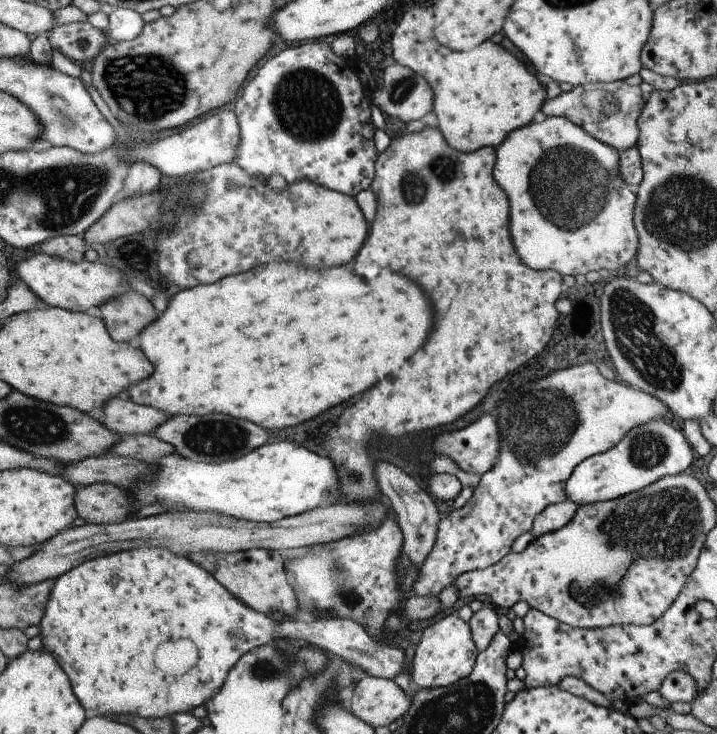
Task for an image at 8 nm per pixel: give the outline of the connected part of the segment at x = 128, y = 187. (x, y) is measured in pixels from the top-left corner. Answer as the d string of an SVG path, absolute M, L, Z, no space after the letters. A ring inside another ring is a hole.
M147 162L134 163L125 178L124 188L118 199L153 191L162 181L162 176L158 168Z

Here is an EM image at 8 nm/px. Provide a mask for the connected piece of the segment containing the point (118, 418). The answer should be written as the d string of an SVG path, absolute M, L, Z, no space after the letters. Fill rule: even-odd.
M128 395L110 399L97 416L100 422L113 433L120 436L152 435L170 418L167 412L151 406L134 404Z

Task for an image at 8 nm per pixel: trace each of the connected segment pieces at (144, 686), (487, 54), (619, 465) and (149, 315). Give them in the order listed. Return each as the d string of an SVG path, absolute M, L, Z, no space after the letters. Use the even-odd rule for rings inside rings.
M146 548L132 549L129 551L120 551L114 554L107 554L100 558L95 558L77 567L70 569L68 572L61 574L55 579L55 585L51 588L50 598L48 599L45 614L42 620L39 622L39 634L43 642L43 648L46 652L52 654L52 656L59 662L59 665L64 668L64 672L68 674L70 682L72 682L72 690L76 694L76 698L80 700L80 704L86 708L86 710L96 710L100 716L120 716L120 714L136 714L136 716L144 716L144 718L160 718L160 716L168 716L168 714L178 714L178 712L190 712L198 706L204 705L206 700L210 700L224 684L227 674L230 669L240 660L240 657L255 648L262 645L276 643L279 639L291 639L294 642L304 641L308 644L313 644L323 648L325 651L334 658L344 659L347 663L351 663L358 668L362 668L364 672L373 677L381 679L393 680L402 672L402 666L404 666L404 650L401 648L393 648L392 646L377 641L371 634L360 624L352 619L338 619L332 620L332 618L321 619L305 619L298 618L297 620L286 620L283 623L273 621L269 616L264 613L252 610L249 606L246 606L241 600L238 600L233 594L230 594L224 586L222 586L207 570L204 570L201 566L198 566L195 562L192 562L187 556L178 556L167 549L161 548ZM180 638L188 638L196 644L198 648L198 662L196 666L186 672L184 676L180 676L180 680L176 678L170 678L170 682L166 680L166 676L156 668L154 664L154 650L158 648L158 644L164 644L166 640L180 640Z
M415 4L402 16L398 27L392 34L393 57L396 63L411 68L414 73L423 76L435 92L433 114L429 120L442 131L448 144L458 152L468 152L486 147L498 148L504 138L516 128L532 123L536 112L548 102L546 87L536 73L530 74L514 54L510 54L504 46L494 43L491 39L476 48L467 51L455 51L440 44L430 32L430 12L435 4Z
M654 419L631 429L623 439L605 453L583 460L566 481L568 501L578 506L611 501L638 492L666 475L685 472L694 462L693 448L678 424Z
M132 289L104 303L100 309L109 336L118 342L130 342L144 326L158 318L152 302Z

